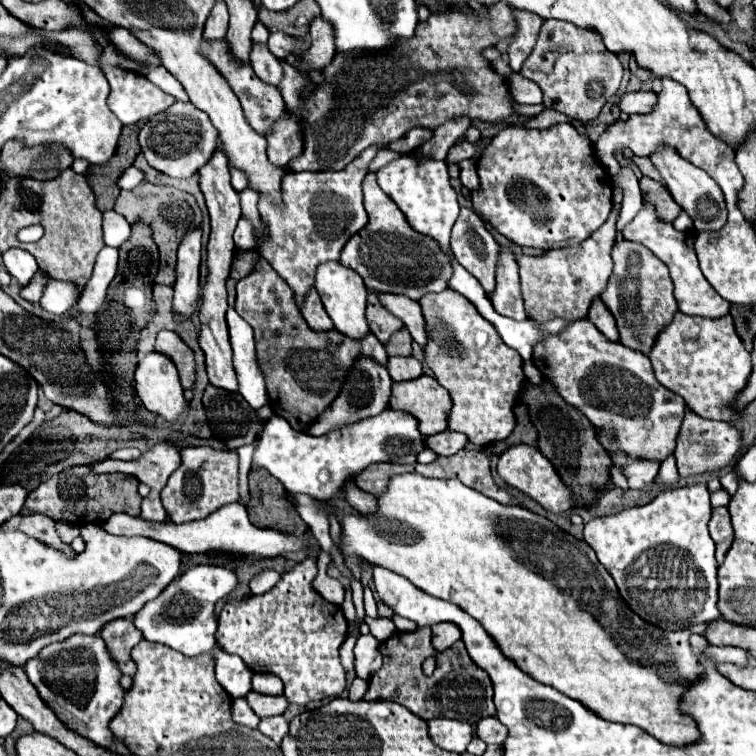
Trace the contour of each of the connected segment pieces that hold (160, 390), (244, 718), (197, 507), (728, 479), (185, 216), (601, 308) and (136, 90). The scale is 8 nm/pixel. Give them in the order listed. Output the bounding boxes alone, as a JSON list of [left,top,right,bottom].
[[134,352,188,420],[232,698,260,728],[162,446,238,524],[720,469,738,496],[114,182,202,284],[588,300,619,342],[104,66,176,124]]

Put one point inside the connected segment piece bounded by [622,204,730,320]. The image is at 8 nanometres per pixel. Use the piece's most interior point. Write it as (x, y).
(695, 296)

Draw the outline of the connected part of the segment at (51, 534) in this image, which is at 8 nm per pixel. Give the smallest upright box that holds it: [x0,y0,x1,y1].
[2,514,76,556]

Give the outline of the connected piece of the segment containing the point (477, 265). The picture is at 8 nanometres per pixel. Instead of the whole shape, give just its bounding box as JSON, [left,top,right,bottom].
[452,208,500,294]

